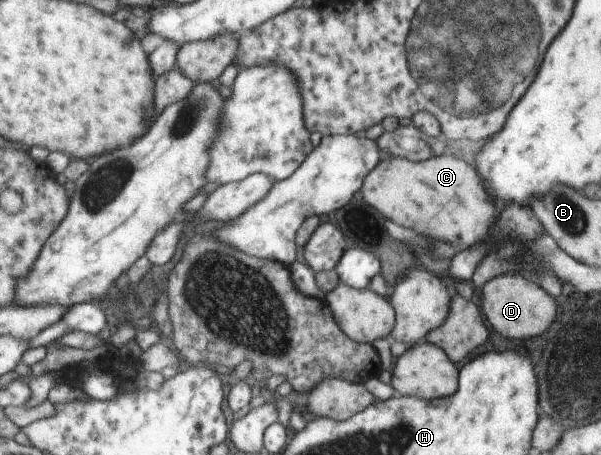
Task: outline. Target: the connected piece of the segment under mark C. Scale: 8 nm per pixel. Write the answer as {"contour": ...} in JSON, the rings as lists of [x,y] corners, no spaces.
{"contour":[[[441,153],[422,162],[405,158],[378,162],[377,167],[366,175],[360,191],[364,206],[373,207],[380,217],[413,229],[431,240],[447,242],[459,253],[461,249],[485,241],[499,217],[481,179],[479,172],[465,161]]]}

